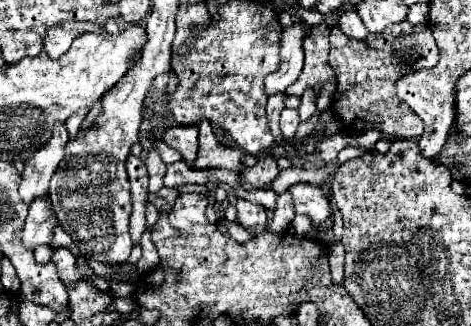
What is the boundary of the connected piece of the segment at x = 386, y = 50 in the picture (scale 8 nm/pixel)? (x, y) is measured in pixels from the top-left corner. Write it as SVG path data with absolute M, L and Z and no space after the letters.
M399 23L387 31L357 41L343 35L343 31L331 27L331 53L329 63L337 73L337 89L333 97L335 117L343 123L347 133L363 133L367 129L379 129L393 137L419 137L423 133L423 121L411 107L403 105L395 95L395 79L409 67L433 67L439 59L435 39L427 25Z

